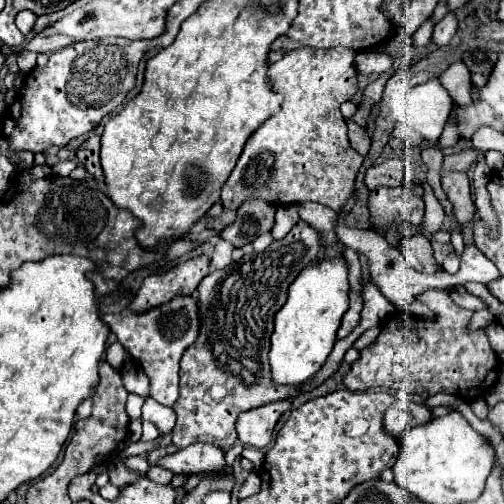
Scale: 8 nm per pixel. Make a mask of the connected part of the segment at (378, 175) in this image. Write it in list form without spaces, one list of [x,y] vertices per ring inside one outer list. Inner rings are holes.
[[[400,157],[388,159],[382,165],[372,165],[366,173],[366,185],[368,185],[368,189],[376,189],[382,185],[398,187],[398,185],[402,185],[404,169],[406,169],[406,163]]]

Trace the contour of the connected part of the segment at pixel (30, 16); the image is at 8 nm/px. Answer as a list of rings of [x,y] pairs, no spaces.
[[[20,11],[20,13],[16,15],[16,25],[18,25],[18,29],[20,29],[24,35],[28,35],[28,33],[32,31],[34,23],[36,23],[36,15],[34,15],[32,11]]]

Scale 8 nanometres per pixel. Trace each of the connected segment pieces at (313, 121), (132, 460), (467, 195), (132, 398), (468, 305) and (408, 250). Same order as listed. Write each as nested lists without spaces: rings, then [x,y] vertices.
[[[304,47],[286,53],[280,61],[270,65],[268,83],[284,101],[278,113],[246,141],[220,193],[220,203],[226,211],[238,209],[248,199],[262,199],[272,205],[316,201],[334,211],[346,203],[364,159],[350,147],[346,123],[340,113],[340,105],[358,89],[354,55],[356,51],[346,47]]]
[[[144,453],[141,455],[122,459],[121,461],[123,461],[123,463],[127,467],[130,467],[130,469],[132,469],[134,472],[138,473],[139,475],[145,475],[149,468],[149,464],[147,461],[147,455],[148,455],[148,453]]]
[[[450,173],[450,175],[442,177],[442,189],[444,189],[448,201],[452,203],[456,221],[460,225],[470,223],[476,215],[476,207],[472,201],[470,181],[468,181],[466,173]]]
[[[128,395],[128,401],[126,401],[126,409],[128,409],[128,415],[130,415],[130,421],[134,419],[140,419],[142,415],[142,405],[144,405],[144,399],[140,395]]]
[[[460,287],[460,289],[456,289],[456,291],[454,291],[450,297],[452,297],[452,301],[454,301],[454,303],[458,303],[458,305],[460,305],[462,308],[472,311],[488,309],[488,307],[486,307],[486,303],[484,303],[480,297],[476,297],[476,295],[472,295],[472,293],[464,291],[462,287]]]
[[[412,235],[406,237],[402,241],[400,253],[404,255],[404,259],[422,273],[438,273],[438,267],[434,263],[434,255],[432,255],[432,245],[424,235]]]

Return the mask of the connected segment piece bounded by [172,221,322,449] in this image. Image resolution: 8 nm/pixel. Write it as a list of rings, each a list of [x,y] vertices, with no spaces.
[[[298,221],[290,233],[282,241],[272,241],[262,253],[246,253],[240,261],[208,273],[196,291],[196,301],[200,307],[200,335],[192,347],[188,347],[182,355],[180,367],[180,397],[174,403],[174,411],[178,415],[176,427],[172,429],[172,443],[178,449],[184,449],[192,443],[212,443],[220,449],[228,449],[236,443],[236,429],[234,423],[242,411],[252,407],[262,407],[266,403],[284,399],[286,395],[294,393],[296,387],[276,387],[270,381],[268,369],[268,349],[270,349],[270,335],[272,325],[262,323],[262,317],[274,317],[282,303],[286,301],[288,287],[296,279],[296,275],[312,263],[322,249],[320,233],[310,227],[306,221]]]

